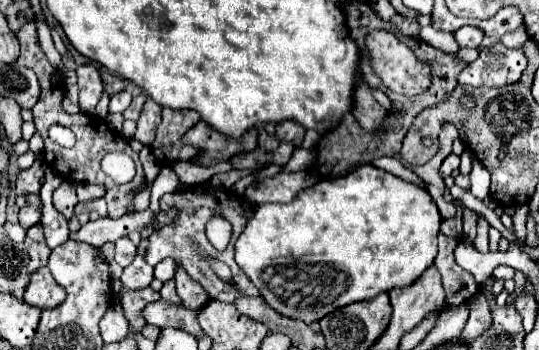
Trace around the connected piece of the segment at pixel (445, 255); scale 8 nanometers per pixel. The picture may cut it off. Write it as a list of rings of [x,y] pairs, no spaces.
[[[439,232],[439,254],[437,254],[434,264],[443,276],[443,288],[447,294],[447,306],[443,306],[443,310],[457,308],[463,302],[469,302],[469,298],[473,298],[481,290],[481,286],[475,282],[473,274],[469,274],[461,266],[457,266],[455,258],[453,258],[453,250],[457,248],[457,244],[459,242],[455,238]]]

